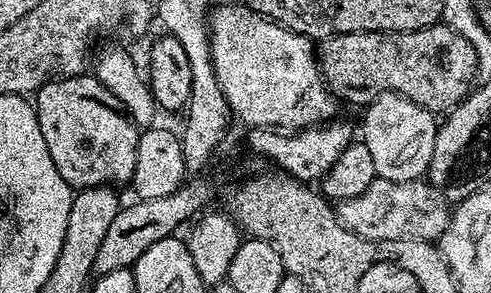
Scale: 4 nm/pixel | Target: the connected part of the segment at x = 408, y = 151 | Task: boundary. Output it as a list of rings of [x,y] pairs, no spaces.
[[[386,91],[376,96],[365,111],[360,139],[366,144],[368,153],[372,153],[372,165],[376,165],[377,178],[397,183],[421,180],[430,170],[432,153],[436,149],[440,123],[435,112],[416,105],[416,101],[396,91]]]

